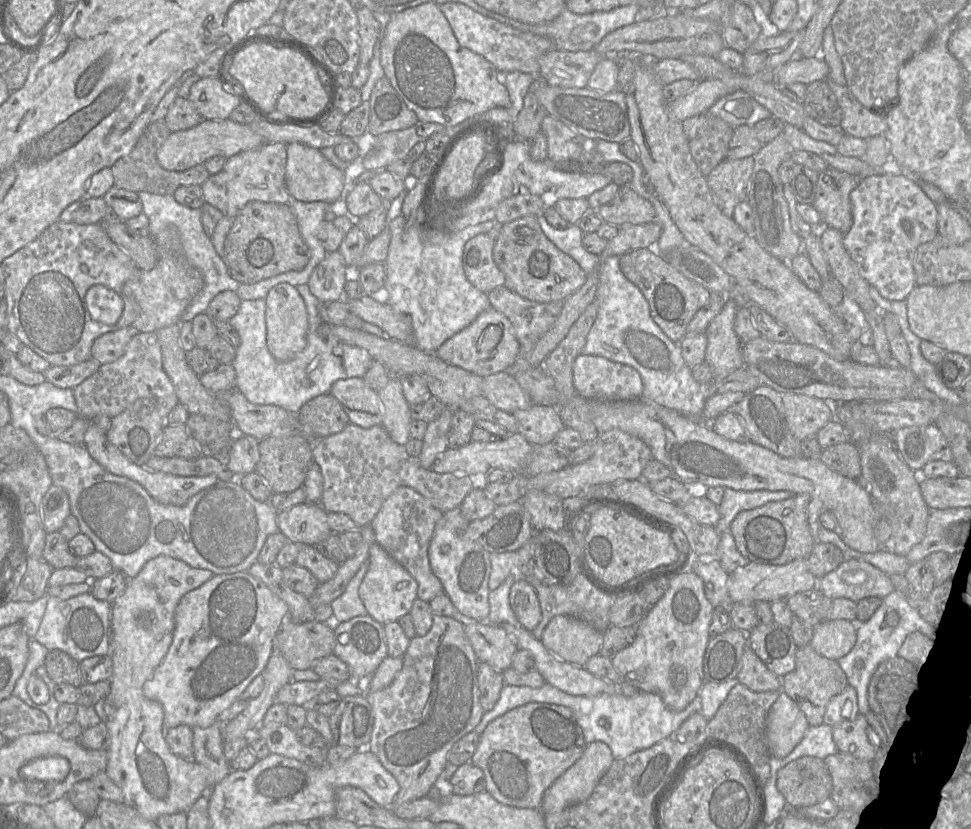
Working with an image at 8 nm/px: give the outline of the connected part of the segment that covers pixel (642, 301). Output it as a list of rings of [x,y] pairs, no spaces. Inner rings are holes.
[[[543,213],[537,216],[537,221],[545,236],[573,258],[587,275],[591,272],[599,273],[595,294],[598,314],[587,334],[581,354],[601,356],[634,368],[643,382],[641,399],[675,410],[688,419],[701,421],[701,412],[710,396],[711,383],[699,383],[693,378],[679,344],[674,343],[655,323],[648,301],[621,271],[620,256],[613,255],[601,260],[599,255],[588,252],[582,244],[584,232],[577,224],[556,229],[548,223]]]

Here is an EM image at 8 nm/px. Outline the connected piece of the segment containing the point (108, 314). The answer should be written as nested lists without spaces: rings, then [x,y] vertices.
[[[103,285],[90,287],[85,296],[91,317],[102,324],[113,325],[120,319],[124,302],[112,289]]]

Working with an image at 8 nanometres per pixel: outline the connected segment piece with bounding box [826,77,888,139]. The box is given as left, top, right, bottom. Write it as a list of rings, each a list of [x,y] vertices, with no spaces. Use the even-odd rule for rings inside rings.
[[[826,79],[843,112],[841,130],[845,135],[870,139],[888,130],[886,113],[864,107],[845,85]]]

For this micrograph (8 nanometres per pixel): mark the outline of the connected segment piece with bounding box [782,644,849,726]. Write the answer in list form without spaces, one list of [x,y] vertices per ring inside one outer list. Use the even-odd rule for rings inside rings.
[[[810,644],[796,649],[795,669],[782,677],[782,691],[804,713],[809,726],[820,726],[824,723],[824,714],[828,703],[848,685],[848,678],[839,663],[821,656]]]

